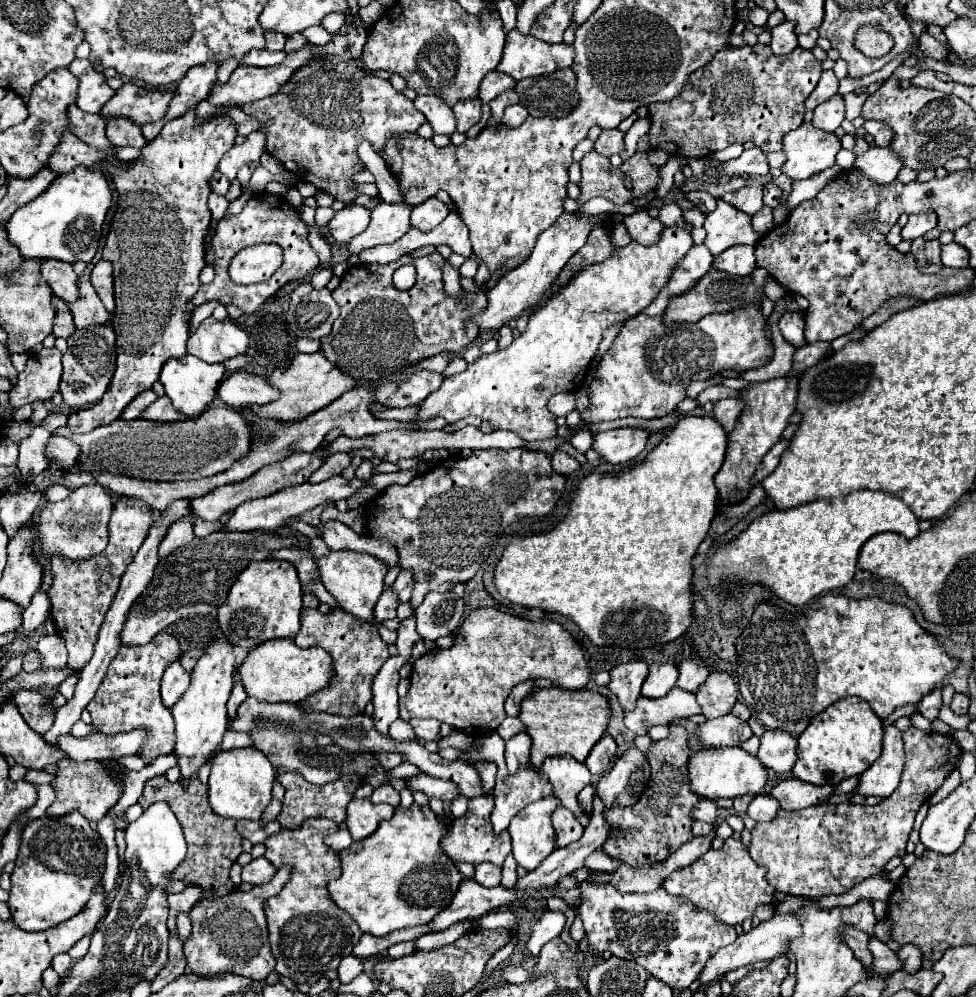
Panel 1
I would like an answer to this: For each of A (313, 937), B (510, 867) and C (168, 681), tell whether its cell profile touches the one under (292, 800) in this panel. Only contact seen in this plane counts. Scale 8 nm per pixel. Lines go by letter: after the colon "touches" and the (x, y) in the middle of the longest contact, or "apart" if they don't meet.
A: touches (311, 818)
B: apart
C: apart

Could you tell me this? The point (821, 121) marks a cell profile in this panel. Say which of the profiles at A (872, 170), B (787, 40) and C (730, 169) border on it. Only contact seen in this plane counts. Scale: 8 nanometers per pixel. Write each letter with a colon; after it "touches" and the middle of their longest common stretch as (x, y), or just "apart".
A: apart
B: apart
C: apart

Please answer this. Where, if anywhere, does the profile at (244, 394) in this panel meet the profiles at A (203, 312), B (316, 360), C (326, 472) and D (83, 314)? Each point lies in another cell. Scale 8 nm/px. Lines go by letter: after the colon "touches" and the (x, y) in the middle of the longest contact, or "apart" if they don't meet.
A: apart
B: touches (270, 401)
C: apart
D: apart

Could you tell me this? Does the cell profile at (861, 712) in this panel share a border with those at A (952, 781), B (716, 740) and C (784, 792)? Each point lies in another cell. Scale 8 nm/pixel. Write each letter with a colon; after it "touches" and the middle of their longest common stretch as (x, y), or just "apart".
A: apart
B: apart
C: touches (813, 784)

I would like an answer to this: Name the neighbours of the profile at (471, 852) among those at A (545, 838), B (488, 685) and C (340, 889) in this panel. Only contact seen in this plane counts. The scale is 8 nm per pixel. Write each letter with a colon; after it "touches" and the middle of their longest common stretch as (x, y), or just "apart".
A: touches (510, 840)
B: apart
C: touches (443, 849)

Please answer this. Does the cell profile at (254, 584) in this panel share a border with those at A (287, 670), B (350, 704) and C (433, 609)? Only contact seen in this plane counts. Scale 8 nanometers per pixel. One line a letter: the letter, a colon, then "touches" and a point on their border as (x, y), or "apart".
A: touches (271, 640)
B: touches (300, 623)
C: apart

